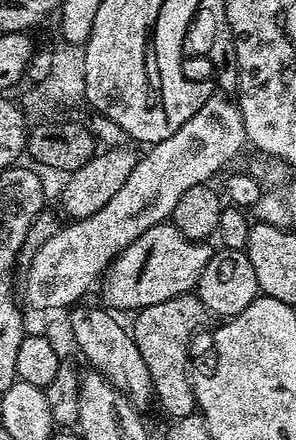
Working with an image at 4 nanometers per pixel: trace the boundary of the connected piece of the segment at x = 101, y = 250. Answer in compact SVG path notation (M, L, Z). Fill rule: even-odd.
M213 95L170 139L162 139L157 145L151 146L147 150L145 157L141 156L136 162L134 171L130 171L130 179L118 187L118 195L106 203L94 215L82 217L68 223L68 226L57 228L56 233L42 244L38 256L38 266L27 270L28 286L24 289L24 297L36 309L64 309L75 306L81 300L80 297L92 284L99 282L103 278L109 265L115 261L116 256L138 235L150 231L150 227L163 225L171 218L174 207L178 204L178 199L182 199L185 191L190 191L190 187L211 182L212 176L223 167L227 161L232 161L240 153L240 148L246 145L244 135L244 120L240 114L240 106L231 96Z

